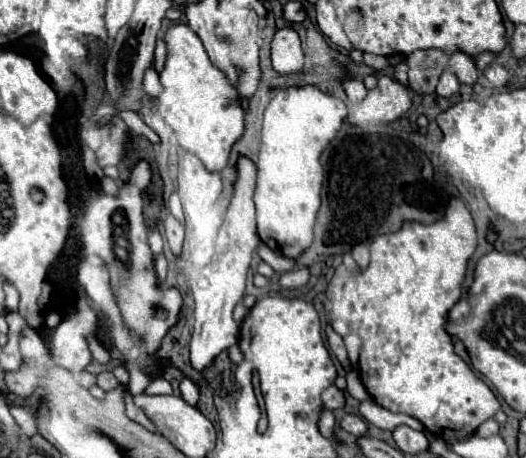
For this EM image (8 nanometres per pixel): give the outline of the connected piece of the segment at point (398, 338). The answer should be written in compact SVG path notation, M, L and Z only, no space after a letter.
M451 198L443 220L429 226L407 222L395 234L377 236L371 244L371 262L363 274L353 274L349 280L337 278L329 296L333 318L341 318L349 330L363 340L359 352L359 376L371 398L391 412L403 412L421 420L433 436L449 442L469 438L479 424L493 418L501 408L493 390L455 354L451 336L445 330L449 310L463 296L467 262L476 248L477 233L471 213L461 200Z

